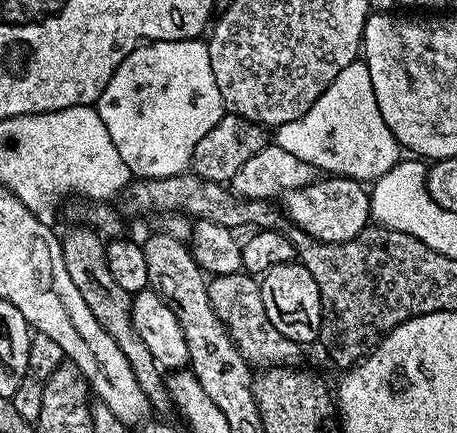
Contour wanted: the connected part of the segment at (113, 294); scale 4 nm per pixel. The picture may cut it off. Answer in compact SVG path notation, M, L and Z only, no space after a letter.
M90 227L75 228L68 236L62 237L63 257L65 258L65 270L69 270L69 279L77 290L81 290L81 298L85 298L85 306L89 306L93 318L101 322L101 326L117 342L121 348L121 354L129 360L129 366L133 368L133 374L137 376L137 382L141 384L141 390L149 398L152 409L156 413L169 408L167 399L167 385L164 375L161 373L158 362L149 354L149 346L141 342L137 330L131 325L131 301L132 293L121 290L117 282L113 282L113 274L109 274L109 262L105 258L105 240L98 232Z

